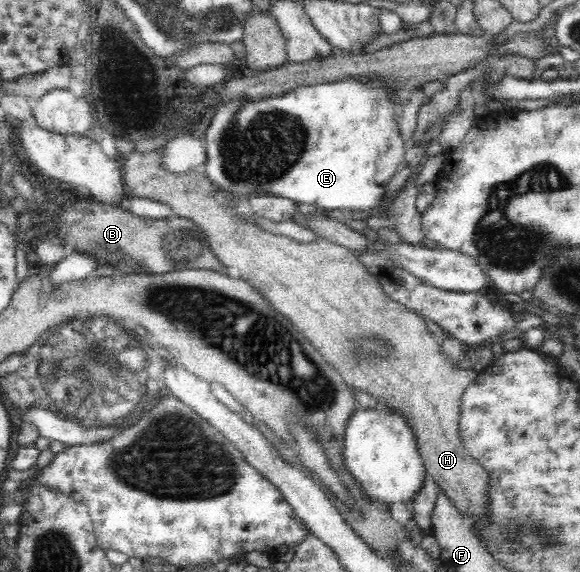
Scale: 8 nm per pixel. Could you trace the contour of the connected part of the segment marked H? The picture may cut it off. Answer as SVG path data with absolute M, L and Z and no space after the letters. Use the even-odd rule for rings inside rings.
M161 148L154 151L147 152L135 152L132 151L128 155L123 155L122 159L122 170L123 170L123 181L126 187L126 191L130 196L135 197L146 197L147 199L152 199L153 201L160 201L161 203L166 203L171 209L172 213L178 215L178 217L185 217L185 219L191 219L199 229L205 233L207 241L211 251L215 254L215 258L219 262L227 267L233 267L239 269L239 275L242 280L248 281L249 285L253 286L253 290L257 290L257 293L265 298L265 301L269 302L273 306L273 310L279 311L281 315L289 318L289 321L293 323L301 331L301 334L305 336L307 341L313 345L313 348L317 350L329 364L334 366L336 370L341 374L343 381L355 390L361 390L361 392L366 393L370 397L373 397L377 404L381 407L387 407L394 411L394 414L403 416L403 419L407 420L409 424L409 429L413 430L413 435L415 440L417 440L417 451L421 456L424 463L424 468L426 473L429 473L433 477L434 482L438 485L438 489L444 491L444 494L452 501L452 504L462 513L463 517L470 519L471 521L481 521L481 517L485 517L485 509L489 505L489 500L485 500L485 491L489 487L489 476L485 471L485 468L469 455L468 449L463 443L463 438L459 436L459 417L461 414L461 401L465 390L469 387L469 384L473 383L474 379L477 377L478 371L463 370L457 368L453 361L442 351L442 345L439 339L435 338L427 328L424 323L423 318L419 314L415 314L410 310L407 311L405 307L401 306L399 303L395 302L389 295L385 294L385 291L381 289L380 282L368 273L368 270L359 262L356 255L353 254L352 250L343 247L342 245L337 245L331 243L325 238L317 238L310 243L297 242L289 236L276 236L263 230L259 225L251 223L249 219L242 217L241 214L237 214L235 210L235 204L231 203L231 200L222 201L221 193L218 193L219 187L209 180L209 176L202 176L197 178L197 174L189 173L177 175L175 173L168 172L165 168L161 168ZM360 338L373 338L373 340L383 340L390 350L386 356L381 359L371 358L370 360L361 361L361 356L357 354L358 340Z

